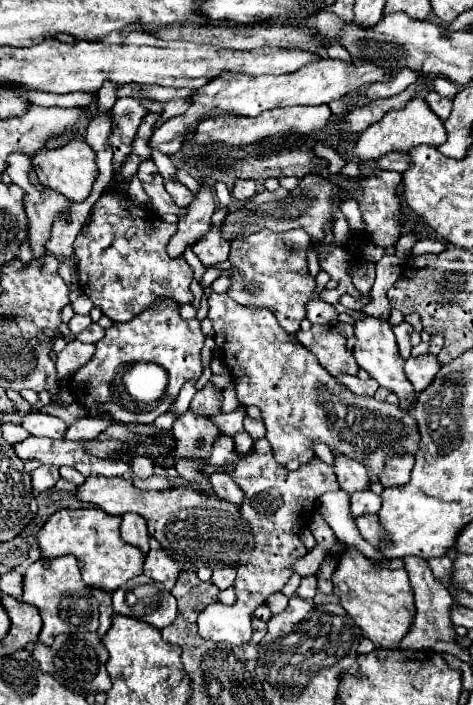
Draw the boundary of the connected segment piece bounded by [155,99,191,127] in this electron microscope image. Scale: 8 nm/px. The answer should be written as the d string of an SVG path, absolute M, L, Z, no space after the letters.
M173 99L173 101L165 103L165 113L163 113L161 119L155 123L155 127L159 127L159 125L165 123L165 121L169 121L171 117L177 117L177 115L185 113L185 111L189 109L189 105L191 105L191 99Z

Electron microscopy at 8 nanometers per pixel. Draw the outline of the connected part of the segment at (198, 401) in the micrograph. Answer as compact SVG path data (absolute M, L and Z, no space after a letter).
M207 383L201 391L195 393L193 403L191 403L191 411L195 415L203 415L203 417L217 415L221 411L221 401L223 401L221 393L211 383Z

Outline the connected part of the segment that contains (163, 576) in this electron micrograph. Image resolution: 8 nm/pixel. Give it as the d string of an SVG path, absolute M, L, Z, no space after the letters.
M151 537L151 551L145 557L145 575L153 581L163 583L167 591L173 589L177 577L179 577L179 565L161 549L161 545Z

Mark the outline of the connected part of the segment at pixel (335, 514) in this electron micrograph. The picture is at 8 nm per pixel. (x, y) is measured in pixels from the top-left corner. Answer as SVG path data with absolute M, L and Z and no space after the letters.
M339 489L335 493L325 493L317 503L317 513L321 513L325 517L325 521L333 529L335 537L341 539L343 543L347 543L349 547L359 549L369 559L379 561L383 567L389 567L389 569L401 569L403 567L403 559L393 559L393 561L377 559L377 549L361 537L361 533L355 525L355 519L349 511L349 495L345 495L345 491Z

